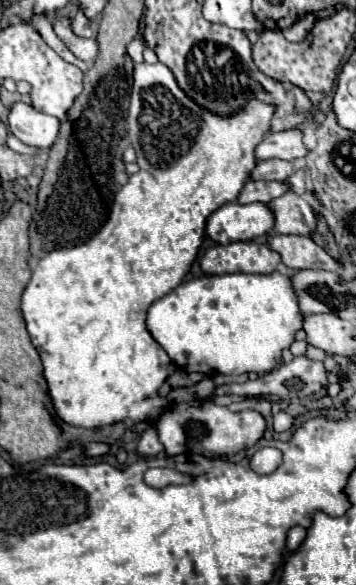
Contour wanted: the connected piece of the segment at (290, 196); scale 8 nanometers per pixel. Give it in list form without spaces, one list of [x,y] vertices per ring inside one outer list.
[[[286,192],[284,196],[270,200],[268,208],[274,214],[274,234],[310,236],[316,226],[316,212],[308,198],[294,192]]]

